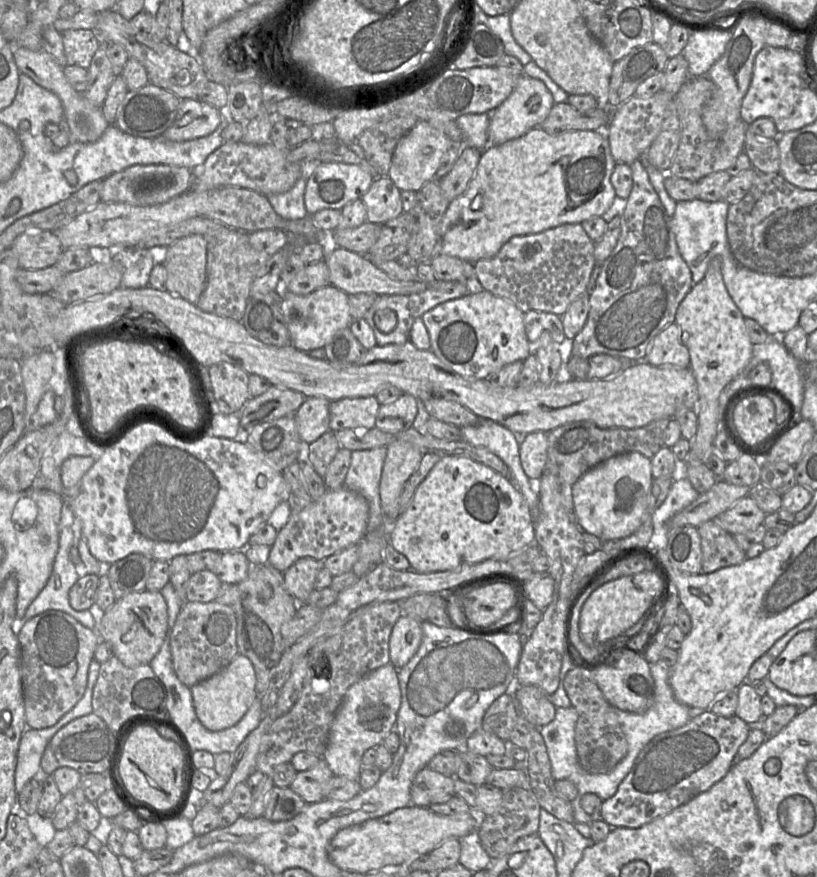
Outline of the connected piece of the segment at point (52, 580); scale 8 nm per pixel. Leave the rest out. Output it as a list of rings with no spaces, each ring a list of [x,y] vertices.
[[[65,527],[59,532],[59,548],[53,563],[52,573],[38,596],[32,601],[22,619],[22,624],[49,610],[59,610],[71,615],[89,629],[95,628],[90,610],[76,611],[69,602],[69,591],[80,578],[69,551],[73,545],[73,531]]]

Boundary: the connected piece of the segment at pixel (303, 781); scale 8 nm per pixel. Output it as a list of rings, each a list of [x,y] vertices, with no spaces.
[[[320,758],[313,768],[297,772],[296,777],[289,787],[306,804],[317,803],[325,799],[324,788],[333,775],[327,762],[323,758]]]

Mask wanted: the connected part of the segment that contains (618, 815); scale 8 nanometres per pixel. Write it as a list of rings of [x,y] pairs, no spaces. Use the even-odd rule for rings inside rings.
[[[695,710],[694,716],[684,726],[655,736],[641,750],[630,772],[626,775],[626,777],[622,780],[622,782],[618,786],[616,793],[612,797],[603,800],[600,810],[600,818],[604,820],[611,828],[615,827],[639,828],[644,824],[647,824],[652,820],[661,817],[671,812],[675,808],[687,803],[695,796],[710,789],[715,783],[720,781],[728,773],[728,771],[730,770],[730,768],[733,766],[734,763],[740,761],[737,754],[738,749],[746,741],[751,728],[752,728],[751,725],[749,725],[747,722],[745,722],[736,715],[721,716],[711,712],[710,710]]]

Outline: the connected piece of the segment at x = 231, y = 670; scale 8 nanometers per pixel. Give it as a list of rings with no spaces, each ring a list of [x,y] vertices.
[[[238,654],[220,672],[191,687],[191,694],[197,718],[207,730],[218,732],[233,727],[258,697],[253,664],[246,656]]]

